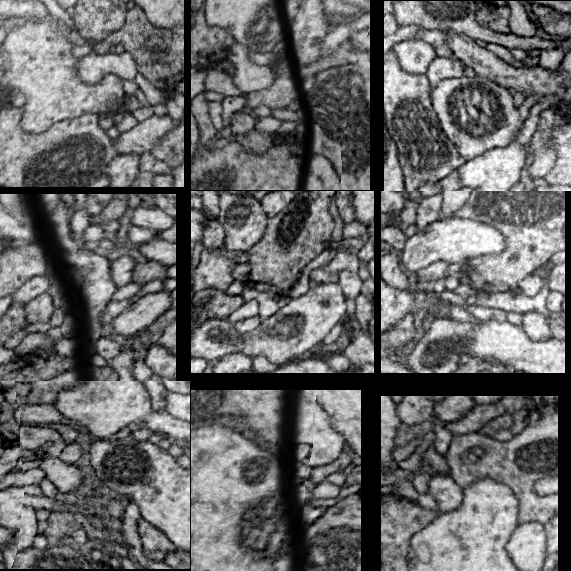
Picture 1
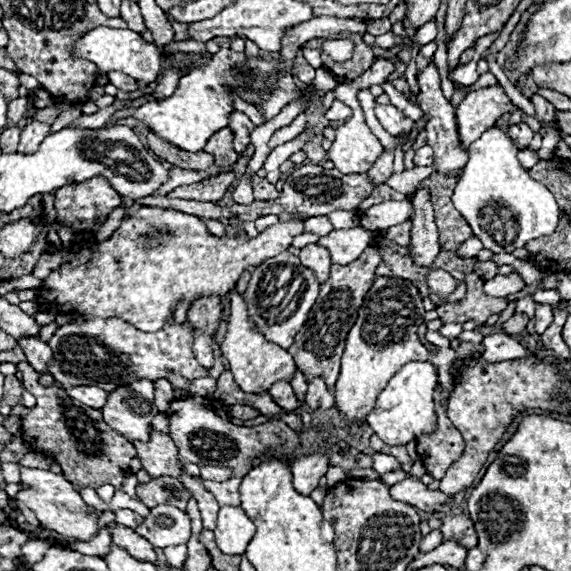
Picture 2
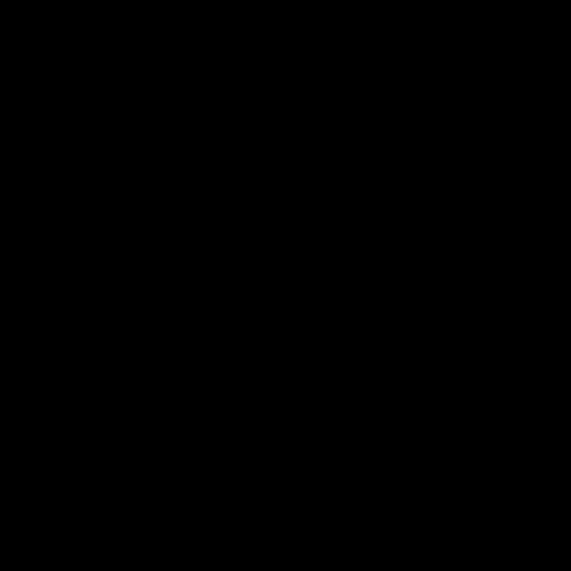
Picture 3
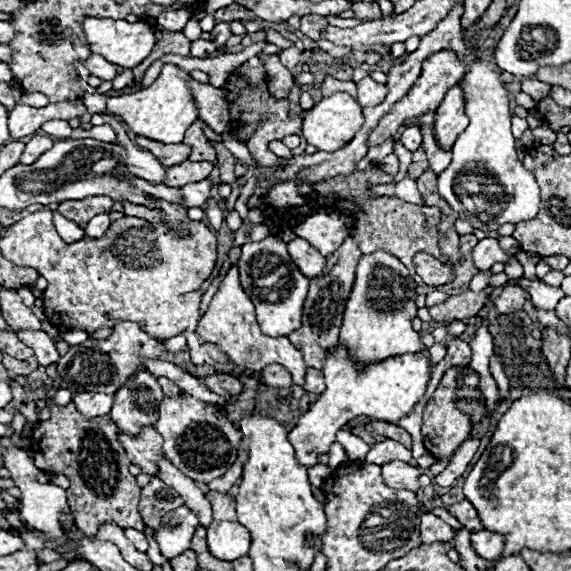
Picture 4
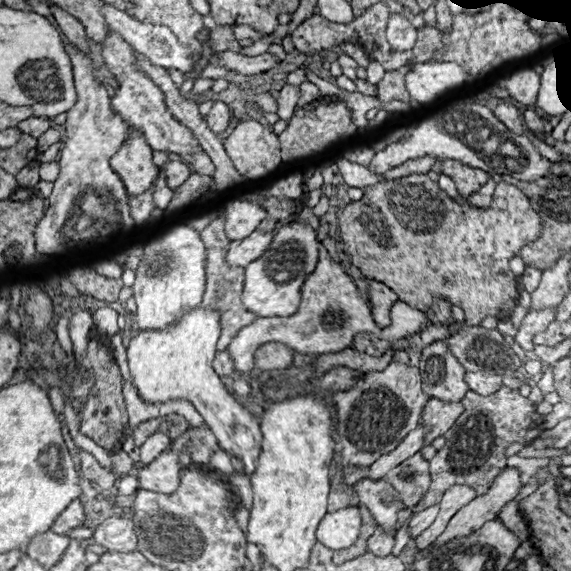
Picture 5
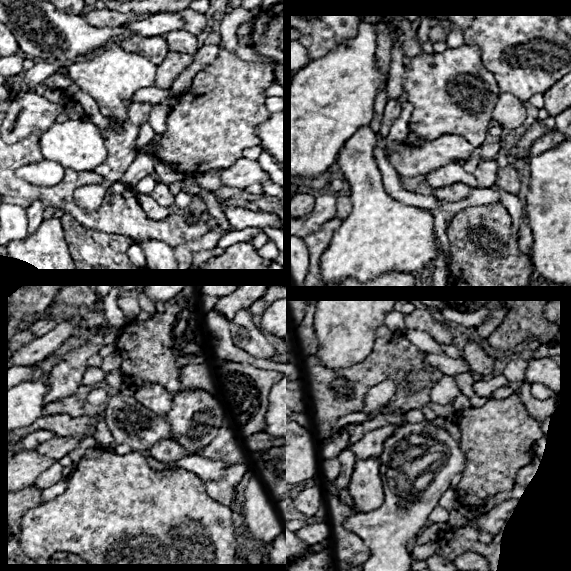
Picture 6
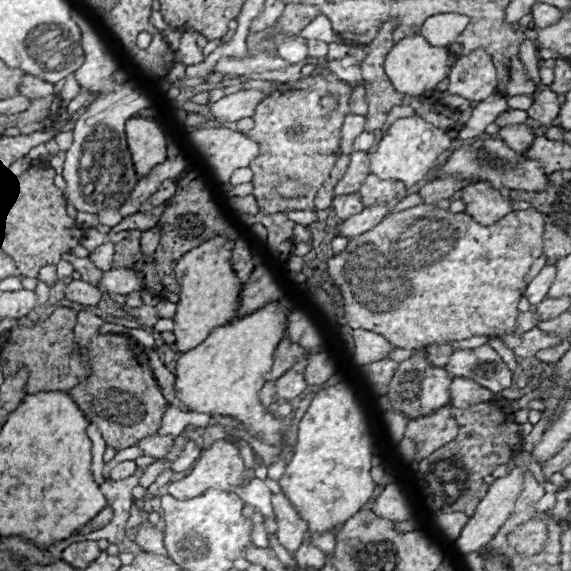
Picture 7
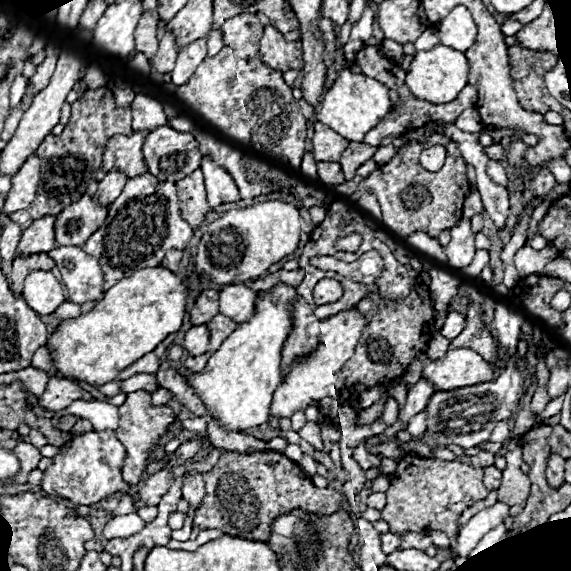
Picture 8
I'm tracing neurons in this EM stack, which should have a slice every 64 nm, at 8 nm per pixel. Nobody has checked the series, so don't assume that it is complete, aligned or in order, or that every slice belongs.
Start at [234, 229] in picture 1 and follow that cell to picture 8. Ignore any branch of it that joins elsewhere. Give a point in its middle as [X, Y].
[168, 155]

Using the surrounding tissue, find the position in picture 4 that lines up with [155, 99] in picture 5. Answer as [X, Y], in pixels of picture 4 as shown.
[430, 67]

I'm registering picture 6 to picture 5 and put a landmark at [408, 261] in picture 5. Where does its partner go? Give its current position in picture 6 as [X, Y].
[179, 516]

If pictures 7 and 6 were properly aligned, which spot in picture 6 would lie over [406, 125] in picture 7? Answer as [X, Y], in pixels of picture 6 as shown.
[106, 93]

